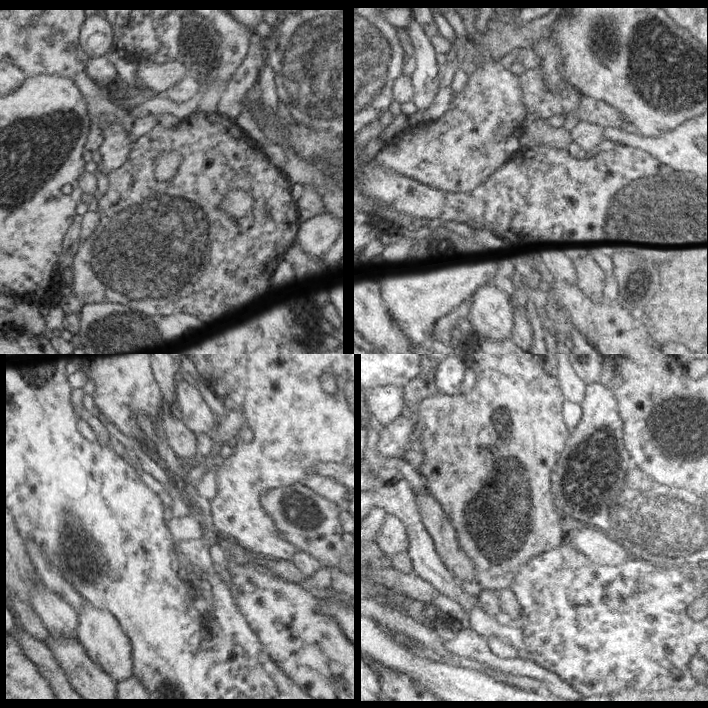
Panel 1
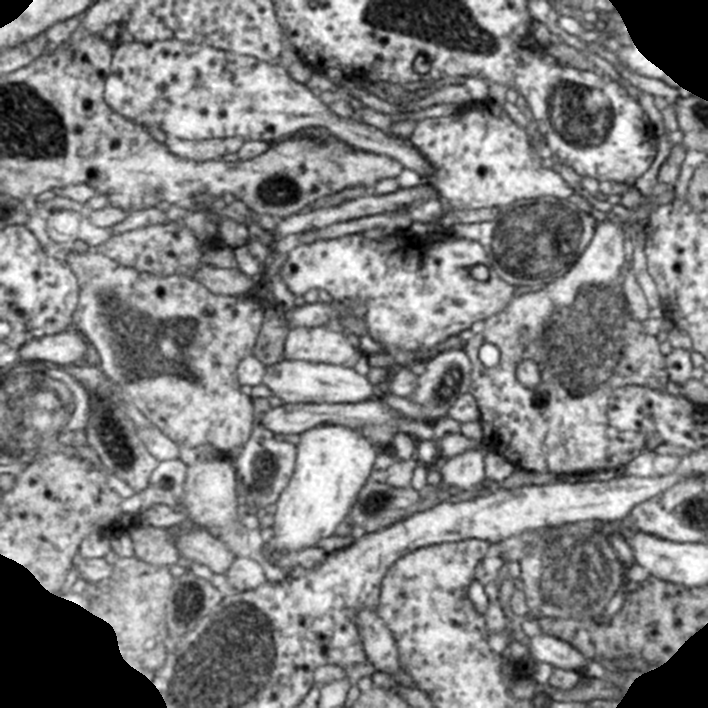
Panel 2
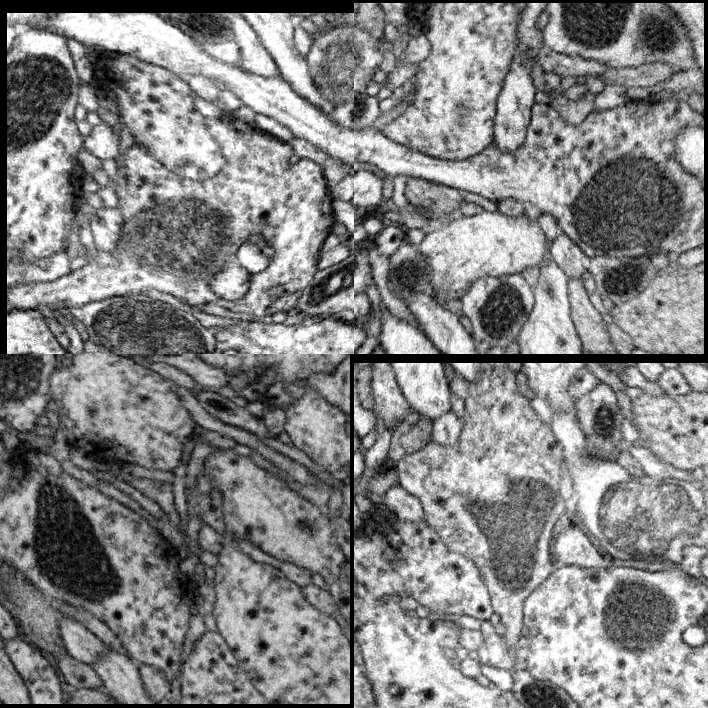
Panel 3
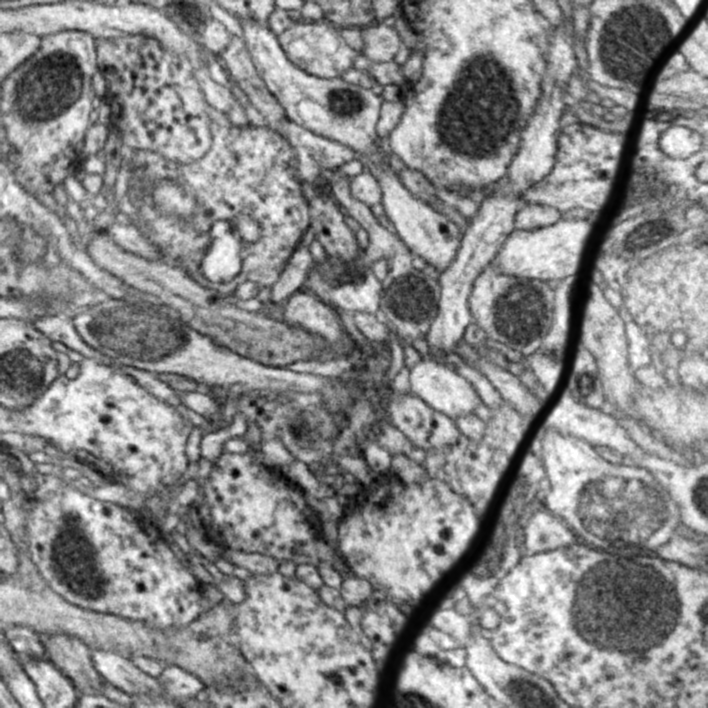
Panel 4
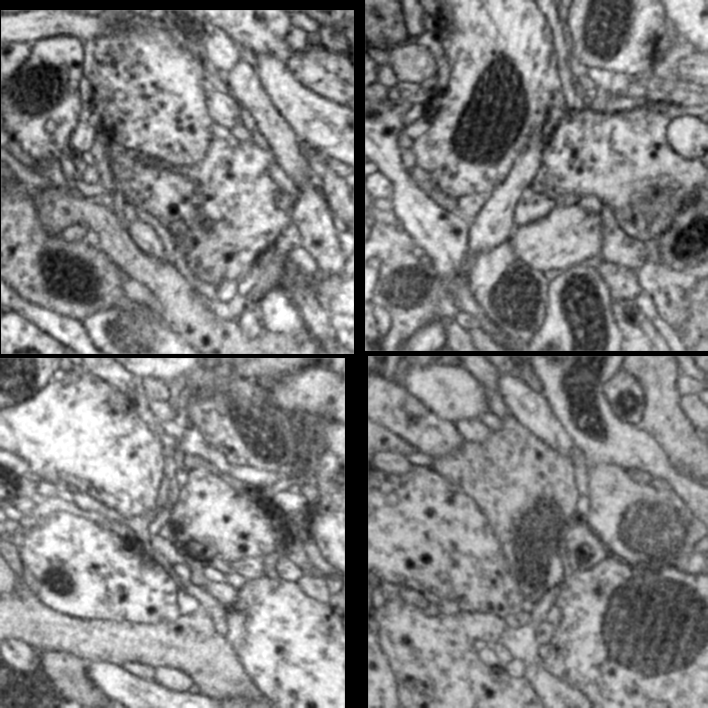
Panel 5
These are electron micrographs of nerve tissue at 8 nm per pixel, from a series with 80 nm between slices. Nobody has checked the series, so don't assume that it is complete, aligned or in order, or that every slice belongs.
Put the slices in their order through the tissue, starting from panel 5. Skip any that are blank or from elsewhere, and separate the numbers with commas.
5, 4, 3, 2, 1

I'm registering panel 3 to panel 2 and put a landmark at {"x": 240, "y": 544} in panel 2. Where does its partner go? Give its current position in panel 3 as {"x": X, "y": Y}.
{"x": 552, "y": 279}

